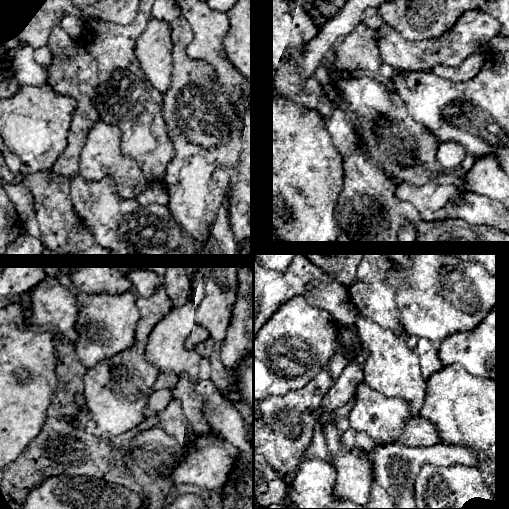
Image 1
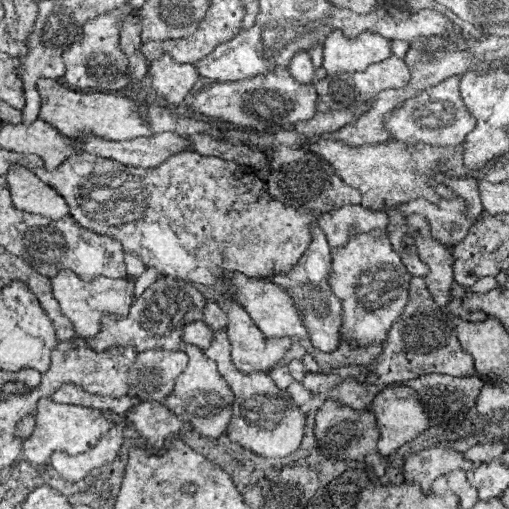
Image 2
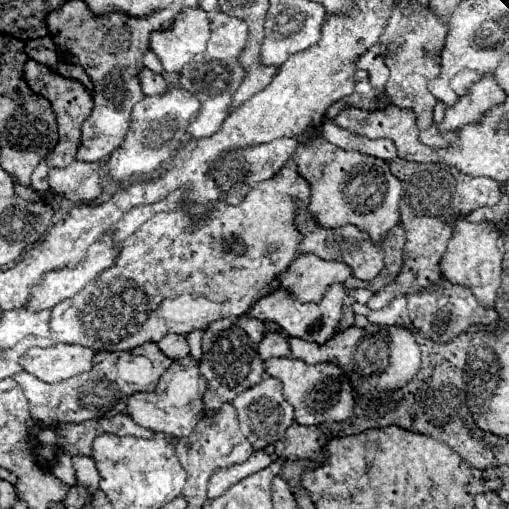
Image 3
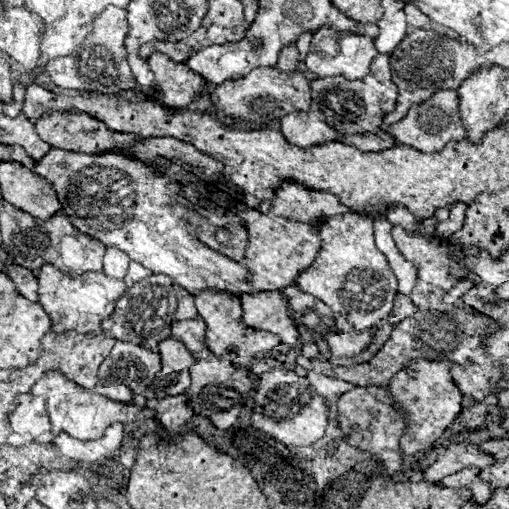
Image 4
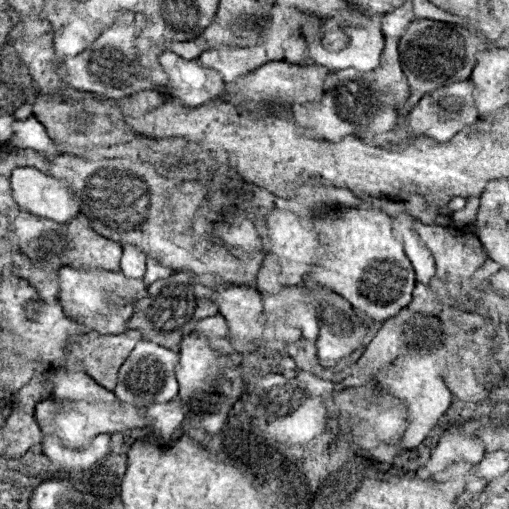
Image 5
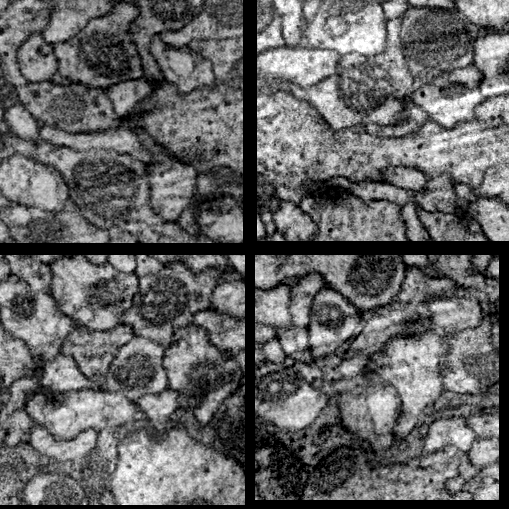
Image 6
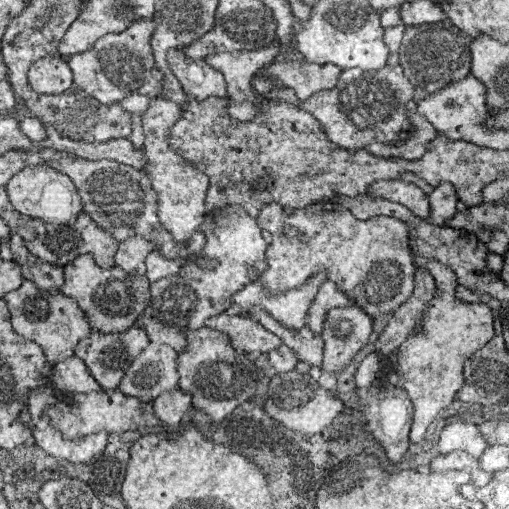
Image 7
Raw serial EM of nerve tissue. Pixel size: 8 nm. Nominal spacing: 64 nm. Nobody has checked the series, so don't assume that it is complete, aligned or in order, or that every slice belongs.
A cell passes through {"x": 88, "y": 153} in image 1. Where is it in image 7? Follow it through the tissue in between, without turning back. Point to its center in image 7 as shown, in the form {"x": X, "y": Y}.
{"x": 113, "y": 300}

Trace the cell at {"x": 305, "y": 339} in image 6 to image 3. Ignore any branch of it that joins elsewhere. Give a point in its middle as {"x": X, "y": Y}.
{"x": 434, "y": 192}

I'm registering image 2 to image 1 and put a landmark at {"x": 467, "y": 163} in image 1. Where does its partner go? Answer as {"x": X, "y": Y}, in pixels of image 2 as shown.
{"x": 321, "y": 64}

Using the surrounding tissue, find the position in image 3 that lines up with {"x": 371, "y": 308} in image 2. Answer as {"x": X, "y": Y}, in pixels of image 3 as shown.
{"x": 375, "y": 212}

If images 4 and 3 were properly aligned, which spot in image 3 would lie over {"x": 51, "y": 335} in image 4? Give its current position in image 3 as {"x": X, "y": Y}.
{"x": 181, "y": 442}

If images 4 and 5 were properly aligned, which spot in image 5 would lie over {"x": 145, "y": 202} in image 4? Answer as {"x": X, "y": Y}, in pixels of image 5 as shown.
{"x": 160, "y": 202}

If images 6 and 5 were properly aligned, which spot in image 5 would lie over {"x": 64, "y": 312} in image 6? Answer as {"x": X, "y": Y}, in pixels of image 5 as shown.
{"x": 74, "y": 317}

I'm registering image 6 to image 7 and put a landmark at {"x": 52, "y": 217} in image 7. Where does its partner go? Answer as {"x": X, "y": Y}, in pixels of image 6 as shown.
{"x": 40, "y": 205}

